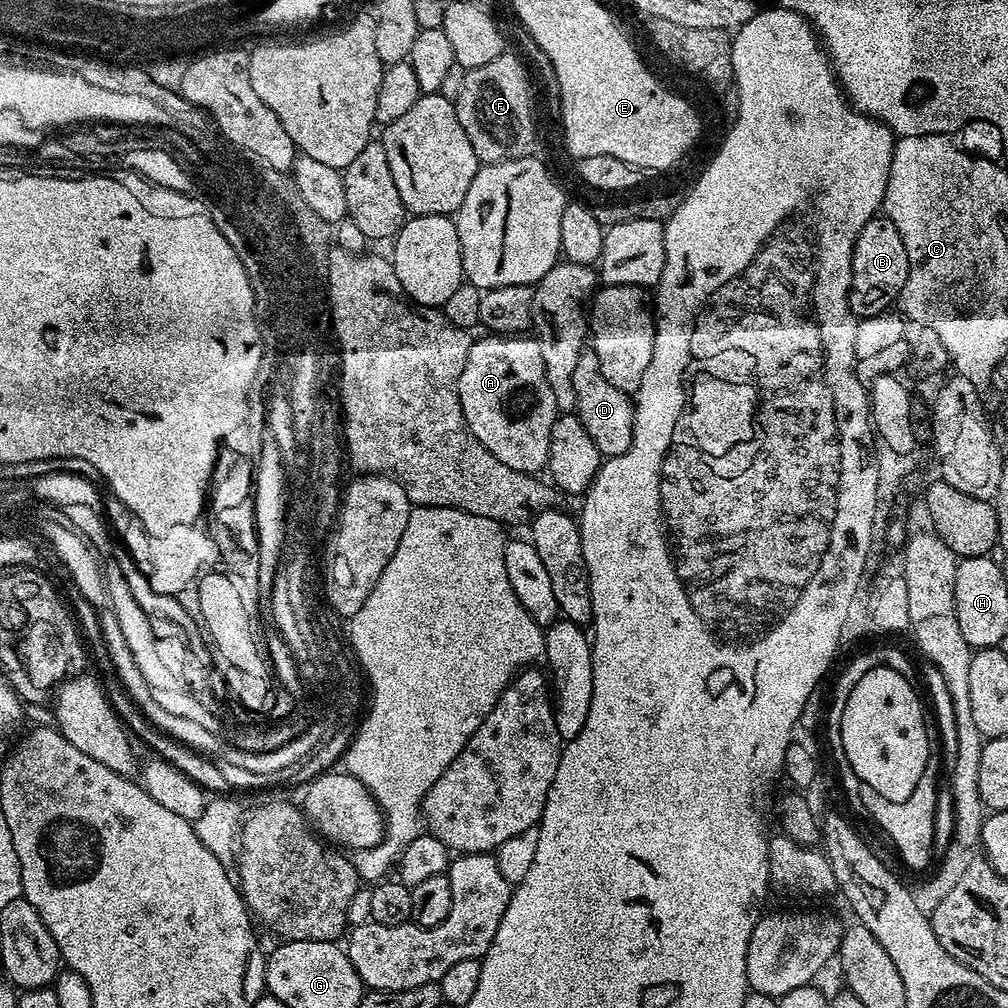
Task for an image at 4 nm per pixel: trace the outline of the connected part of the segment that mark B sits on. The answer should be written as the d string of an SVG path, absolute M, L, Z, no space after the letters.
M883 214L873 216L870 222L862 226L858 238L852 247L852 290L850 299L852 301L852 313L857 318L874 316L885 313L899 301L902 290L906 286L906 278L910 270L910 262L906 254L906 246L902 246L902 238L898 230L894 230L894 222Z

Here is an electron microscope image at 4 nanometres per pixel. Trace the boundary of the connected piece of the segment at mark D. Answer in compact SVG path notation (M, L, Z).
M590 350L581 352L578 366L574 368L574 394L576 395L575 415L580 417L582 426L586 426L586 434L594 438L594 446L598 446L601 457L617 456L627 450L636 425L633 397L604 376L596 355Z

